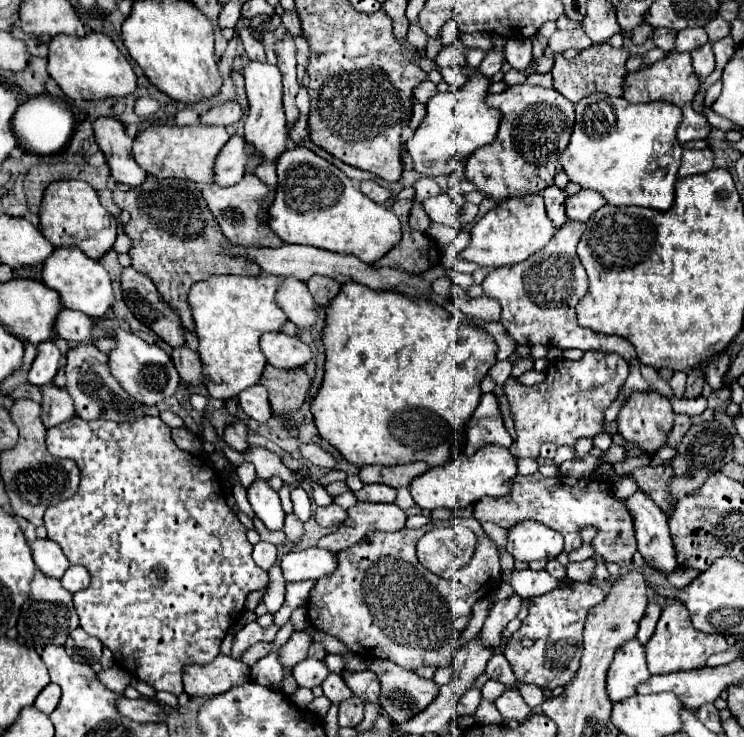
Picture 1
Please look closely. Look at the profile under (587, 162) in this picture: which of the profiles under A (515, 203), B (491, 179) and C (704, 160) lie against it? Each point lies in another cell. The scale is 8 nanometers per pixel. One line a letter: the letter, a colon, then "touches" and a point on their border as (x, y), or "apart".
A: apart
B: touches (569, 138)
C: touches (680, 164)

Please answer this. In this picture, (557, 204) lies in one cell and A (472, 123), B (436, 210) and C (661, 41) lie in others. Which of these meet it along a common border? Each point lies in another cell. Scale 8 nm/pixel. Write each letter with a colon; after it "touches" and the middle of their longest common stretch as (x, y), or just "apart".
A: apart
B: apart
C: apart

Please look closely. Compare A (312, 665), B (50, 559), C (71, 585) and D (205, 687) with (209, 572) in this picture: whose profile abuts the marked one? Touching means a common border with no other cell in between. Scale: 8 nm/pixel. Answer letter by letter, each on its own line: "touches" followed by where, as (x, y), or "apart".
A: apart
B: touches (61, 549)
C: touches (88, 574)
D: touches (195, 664)

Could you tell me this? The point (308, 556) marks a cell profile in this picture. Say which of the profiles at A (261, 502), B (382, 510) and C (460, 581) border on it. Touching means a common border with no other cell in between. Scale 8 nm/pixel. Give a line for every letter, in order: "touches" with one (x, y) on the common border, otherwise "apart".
A: apart
B: touches (326, 548)
C: touches (333, 572)

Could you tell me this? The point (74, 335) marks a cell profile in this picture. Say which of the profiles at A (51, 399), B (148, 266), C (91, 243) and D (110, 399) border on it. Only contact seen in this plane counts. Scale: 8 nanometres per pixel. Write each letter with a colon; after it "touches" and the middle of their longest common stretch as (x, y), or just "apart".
A: apart
B: apart
C: apart
D: touches (81, 343)

